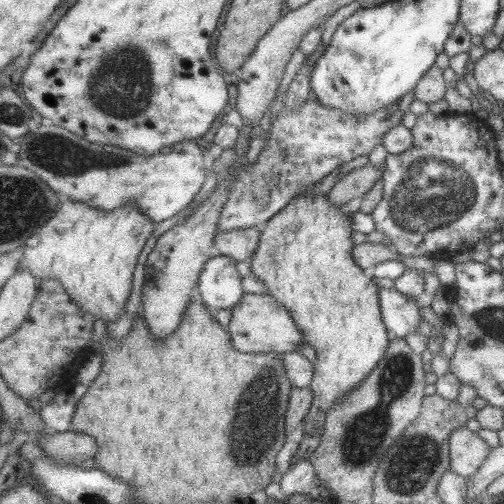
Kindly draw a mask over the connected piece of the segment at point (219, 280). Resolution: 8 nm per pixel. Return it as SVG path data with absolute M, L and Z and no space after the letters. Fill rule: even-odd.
M225 255L209 257L198 276L197 290L200 302L210 312L235 306L243 296L242 277L239 276L232 258Z

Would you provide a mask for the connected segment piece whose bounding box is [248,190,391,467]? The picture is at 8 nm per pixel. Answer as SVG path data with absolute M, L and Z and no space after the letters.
M304 190L263 224L259 243L249 259L250 272L262 282L265 294L283 306L299 329L303 342L315 351L312 362L315 373L308 384L312 392L312 403L304 416L306 423L303 426L303 436L289 462L291 467L315 451L322 437L326 412L350 390L359 386L377 366L391 339L381 318L376 280L367 278L351 258L351 233L353 231L348 216L340 209L340 205L329 204L325 194L312 198Z

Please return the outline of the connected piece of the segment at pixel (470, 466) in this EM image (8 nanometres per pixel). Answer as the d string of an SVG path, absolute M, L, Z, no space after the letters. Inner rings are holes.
M465 427L453 430L449 436L449 471L455 472L461 478L471 478L477 472L490 452L490 447Z

